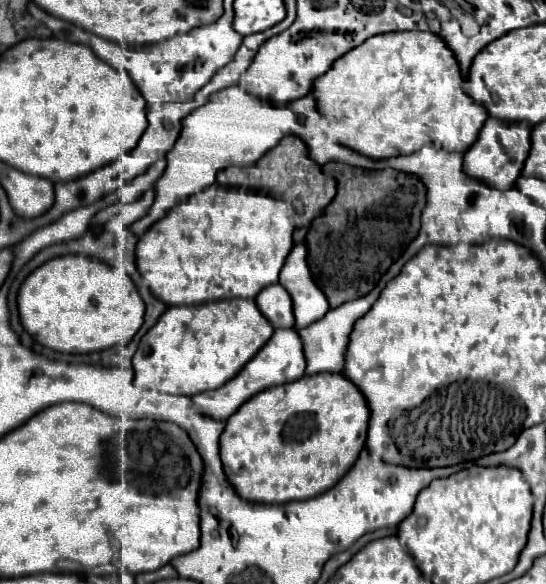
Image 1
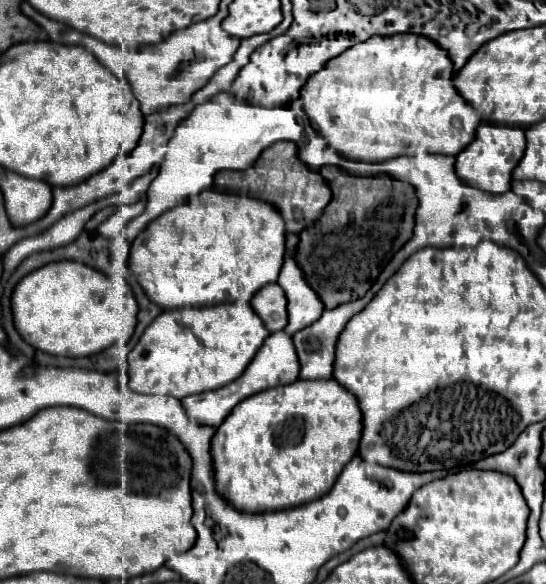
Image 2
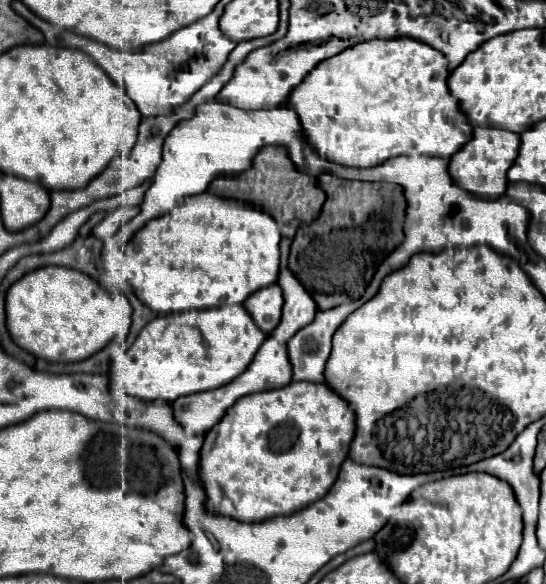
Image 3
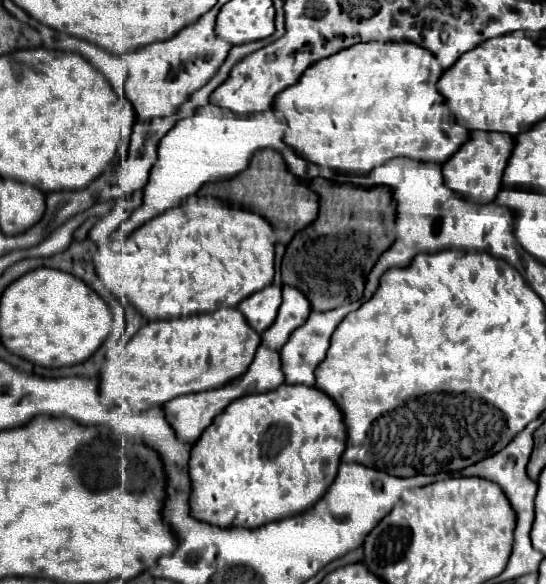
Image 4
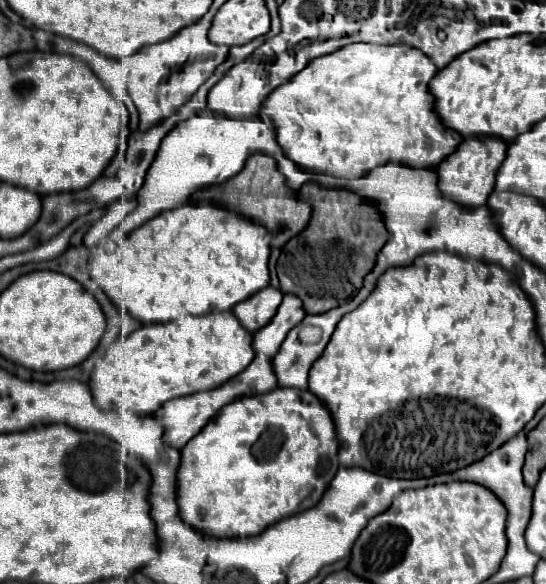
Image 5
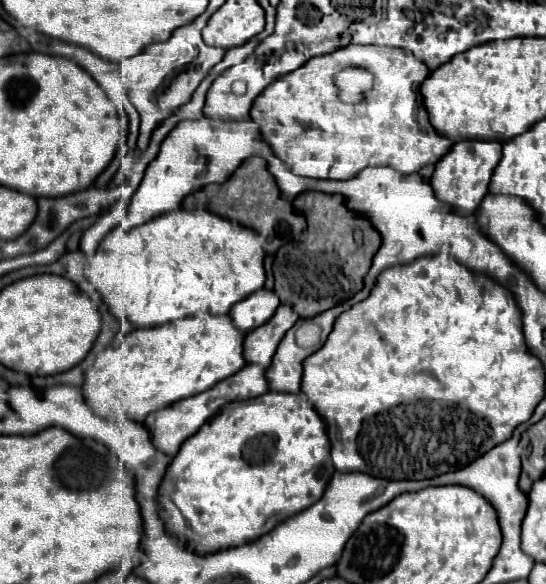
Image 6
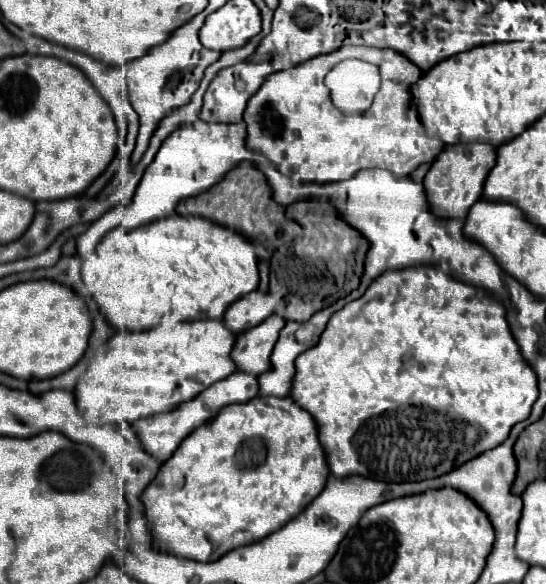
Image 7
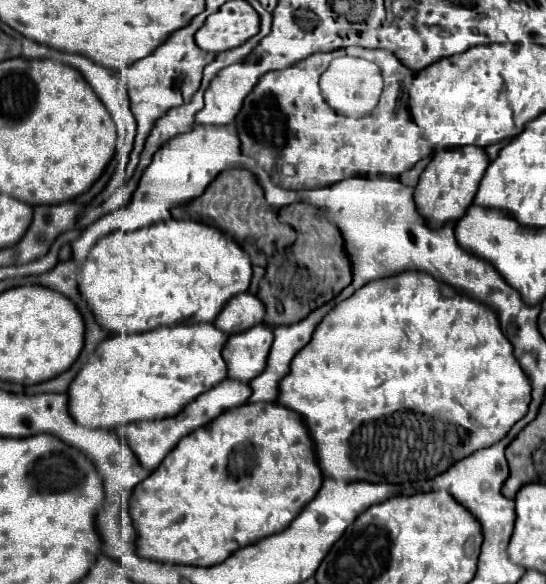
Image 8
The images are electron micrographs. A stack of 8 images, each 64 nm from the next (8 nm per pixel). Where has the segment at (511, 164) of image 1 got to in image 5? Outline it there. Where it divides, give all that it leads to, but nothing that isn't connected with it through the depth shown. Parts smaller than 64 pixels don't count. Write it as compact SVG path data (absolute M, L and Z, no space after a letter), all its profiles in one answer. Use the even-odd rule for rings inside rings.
M476 136L476 138L466 138L458 144L458 148L444 158L436 172L438 172L438 188L442 196L450 198L452 202L464 206L464 208L478 208L486 204L492 188L494 188L494 176L500 164L506 158L506 142L500 138L490 138L490 136Z

